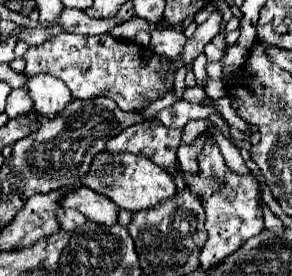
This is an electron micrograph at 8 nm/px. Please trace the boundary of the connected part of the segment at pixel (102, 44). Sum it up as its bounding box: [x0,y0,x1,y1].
[24,33,174,111]

